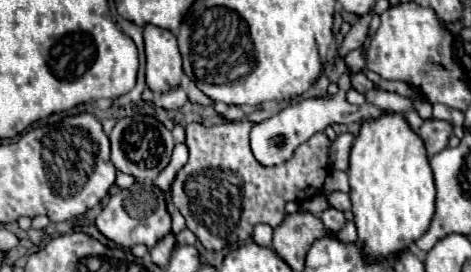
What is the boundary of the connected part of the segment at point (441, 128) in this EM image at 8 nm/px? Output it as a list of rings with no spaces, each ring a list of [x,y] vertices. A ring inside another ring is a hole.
[[[425,120],[421,124],[421,128],[417,130],[417,134],[421,136],[421,140],[427,148],[429,158],[435,156],[437,152],[441,152],[447,146],[447,140],[449,140],[451,132],[453,132],[453,128],[445,120]]]

